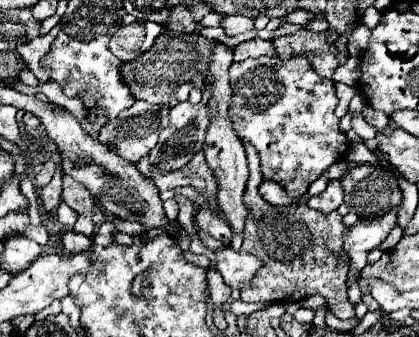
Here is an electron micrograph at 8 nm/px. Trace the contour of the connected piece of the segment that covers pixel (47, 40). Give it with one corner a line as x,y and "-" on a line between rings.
55,25
47,35
41,35
25,45
17,47
17,53
21,55
21,59
25,61
27,69
37,77
37,65
41,65
43,55
47,55
47,51
51,49
51,43
55,41
55,35
59,35
59,25

